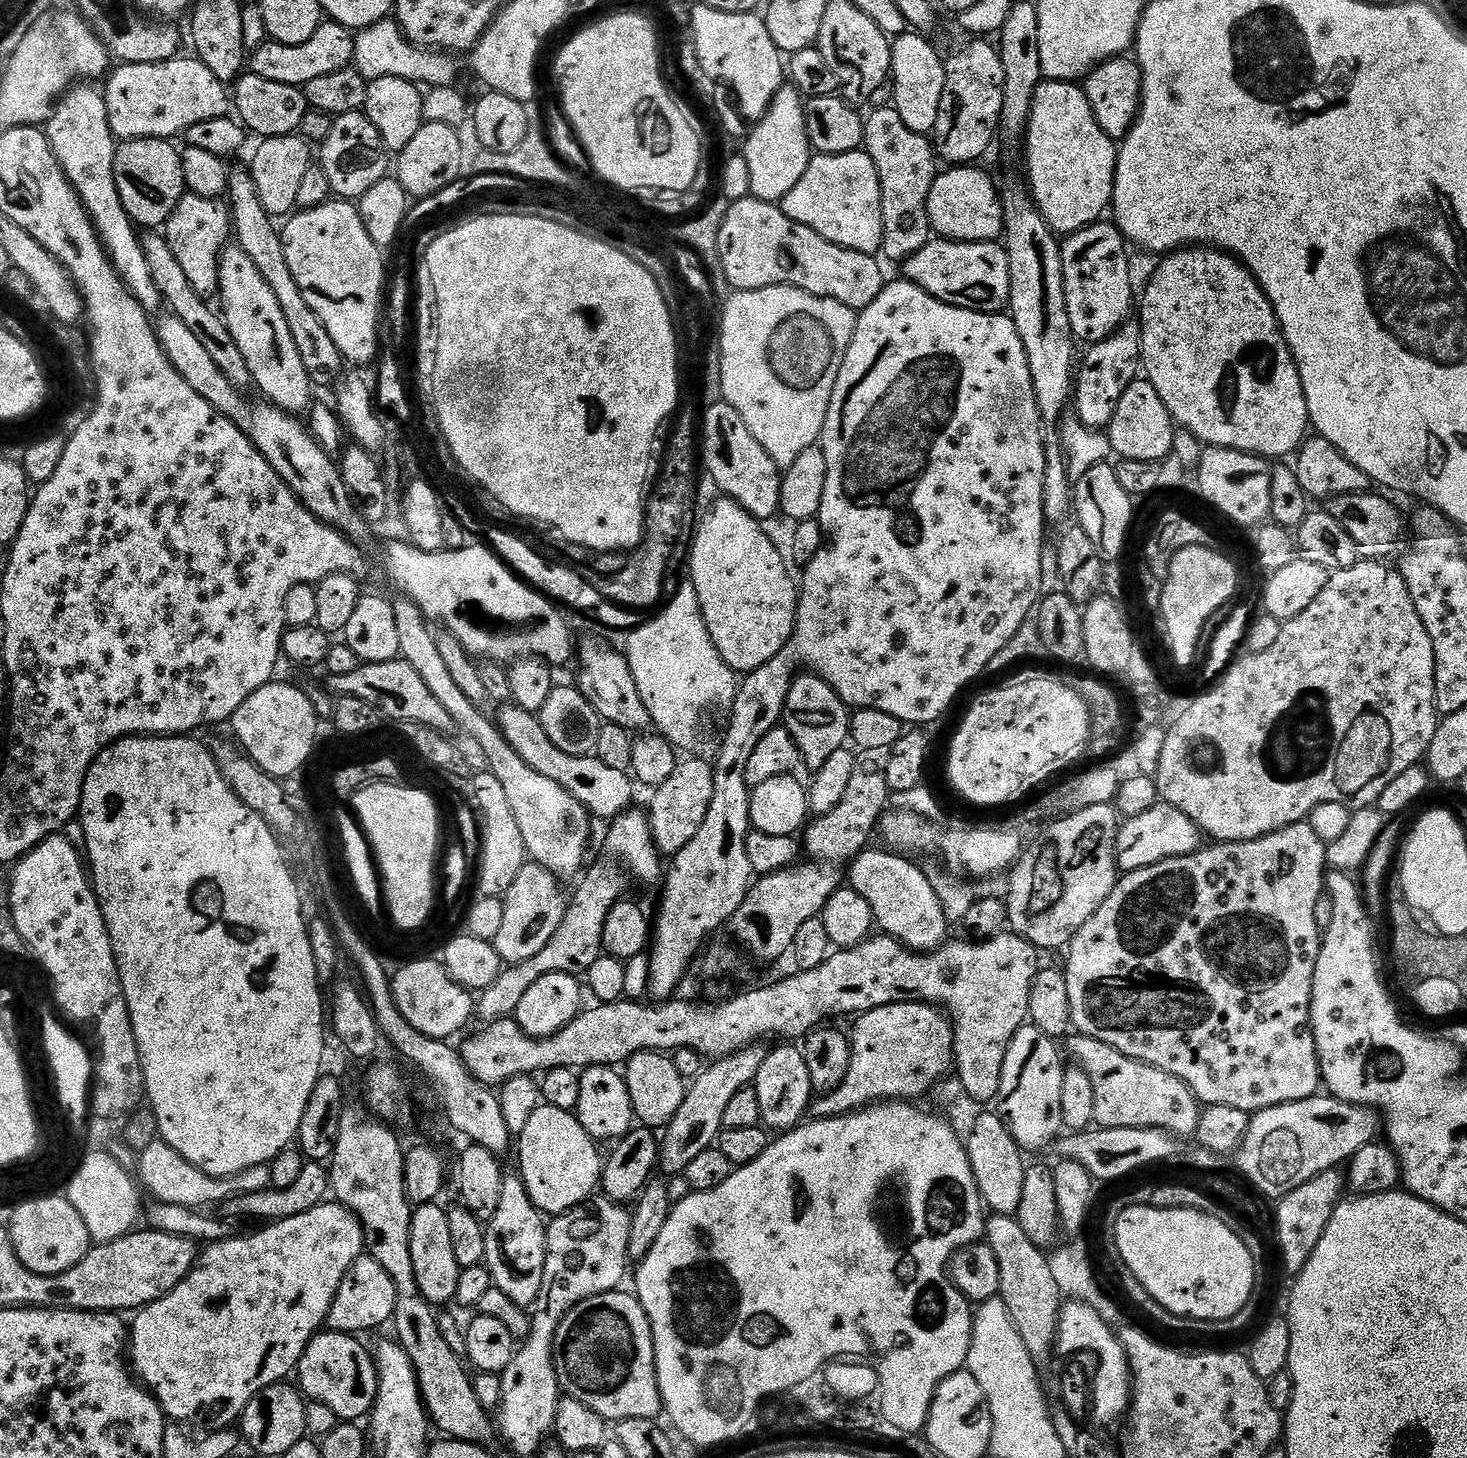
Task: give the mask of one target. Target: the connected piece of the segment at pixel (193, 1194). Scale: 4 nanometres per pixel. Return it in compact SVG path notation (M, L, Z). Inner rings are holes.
M163 1142L151 1144L139 1160L140 1176L155 1199L195 1210L203 1209L203 1204L216 1204L219 1200L224 1202L245 1192L261 1192L264 1188L272 1187L272 1169L269 1165L260 1164L231 1178L211 1176L195 1168L189 1160L182 1158L182 1154L178 1154L178 1150Z

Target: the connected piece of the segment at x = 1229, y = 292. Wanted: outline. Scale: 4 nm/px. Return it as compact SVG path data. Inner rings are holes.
M1189 246L1167 253L1164 260L1156 268L1156 273L1148 280L1144 288L1144 297L1138 300L1138 323L1140 325L1140 359L1142 372L1148 381L1158 390L1158 398L1166 402L1166 410L1170 410L1173 421L1179 427L1190 430L1199 438L1201 445L1214 448L1233 448L1236 452L1249 452L1251 456L1273 458L1288 458L1299 449L1310 432L1308 419L1308 403L1302 386L1300 371L1296 359L1288 348L1288 339L1280 329L1280 320L1276 317L1274 306L1269 302L1268 295L1252 275L1245 264L1240 263L1235 256L1221 252L1212 246Z

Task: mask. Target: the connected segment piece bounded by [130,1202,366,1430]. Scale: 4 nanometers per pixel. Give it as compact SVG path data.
M325 1202L314 1210L306 1210L306 1214L294 1214L294 1218L277 1220L269 1223L261 1232L253 1236L236 1236L216 1243L209 1243L199 1253L192 1272L170 1294L166 1294L158 1302L147 1304L145 1308L135 1313L130 1324L130 1364L135 1375L139 1377L145 1388L156 1397L165 1417L172 1422L187 1422L186 1420L205 1420L213 1429L231 1429L243 1416L246 1406L258 1393L270 1386L287 1381L288 1375L297 1371L302 1354L308 1348L312 1337L325 1327L330 1306L338 1294L338 1286L342 1286L342 1278L354 1266L359 1256L365 1255L364 1228L352 1211L342 1204Z

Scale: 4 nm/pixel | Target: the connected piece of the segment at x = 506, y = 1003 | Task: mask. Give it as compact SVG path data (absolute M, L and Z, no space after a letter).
M604 860L591 868L592 865L583 873L576 893L571 893L564 921L562 926L558 926L558 930L554 930L554 938L550 938L550 942L546 942L546 946L538 950L534 958L505 967L497 980L479 993L479 1019L480 1016L484 1022L509 1019L518 1010L518 1002L522 1002L526 990L530 990L530 986L534 986L538 978L546 978L548 974L555 972L565 972L571 976L584 974L590 966L594 966L594 962L598 962L604 947L602 930L606 926L606 914L614 910L618 901L625 899L624 887L628 880L624 877L623 870L612 860Z

